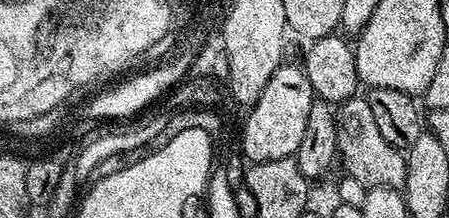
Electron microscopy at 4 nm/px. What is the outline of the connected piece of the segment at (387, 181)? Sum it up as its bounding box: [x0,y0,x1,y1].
[338,97,406,188]

